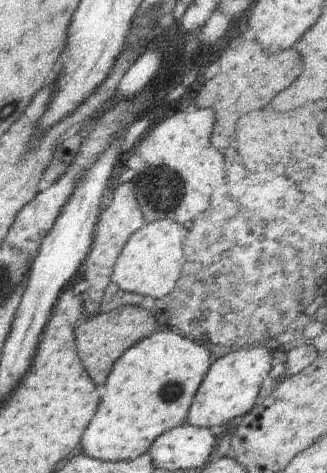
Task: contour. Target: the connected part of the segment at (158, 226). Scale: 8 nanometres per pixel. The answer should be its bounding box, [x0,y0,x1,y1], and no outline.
[112,220,187,298]

